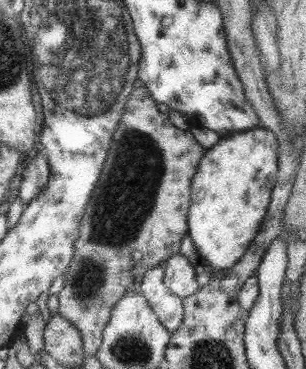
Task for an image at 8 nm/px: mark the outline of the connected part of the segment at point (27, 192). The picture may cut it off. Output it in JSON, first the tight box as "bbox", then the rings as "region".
{"bbox":[19,150,51,205],"region":[[[41,150],[27,160],[26,168],[23,170],[19,197],[24,201],[24,205],[30,205],[32,199],[36,199],[44,191],[51,178],[50,160],[47,153]]]}

